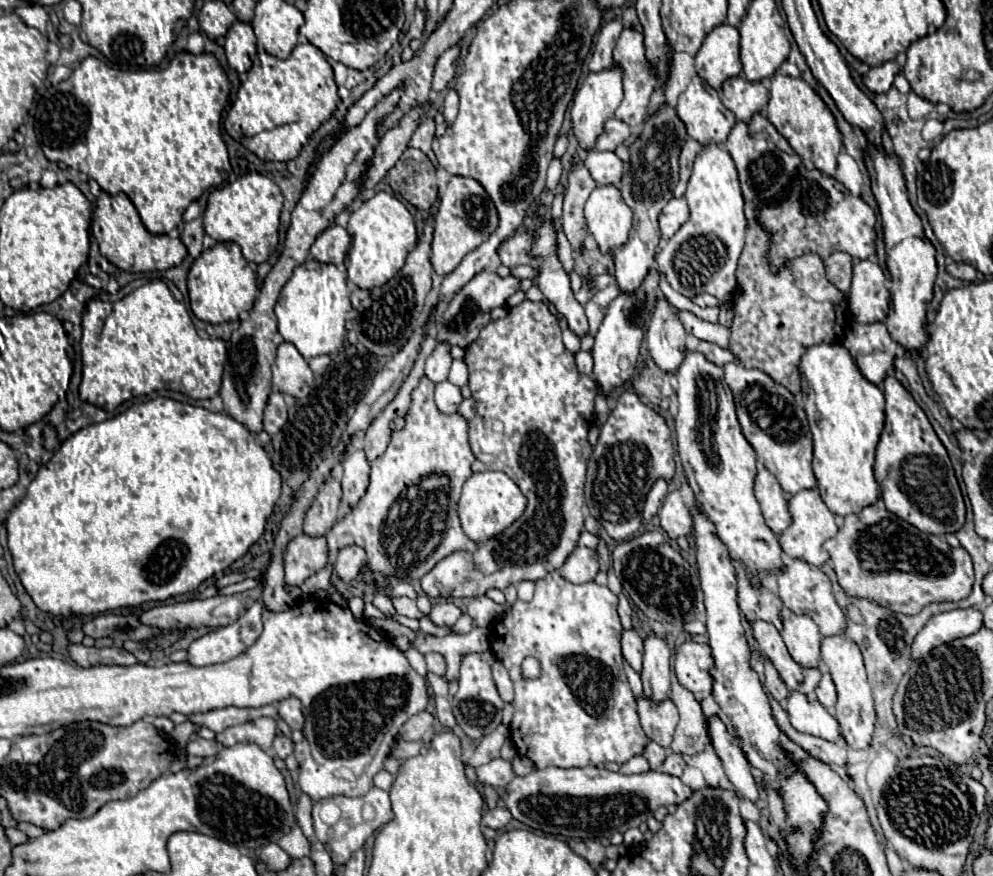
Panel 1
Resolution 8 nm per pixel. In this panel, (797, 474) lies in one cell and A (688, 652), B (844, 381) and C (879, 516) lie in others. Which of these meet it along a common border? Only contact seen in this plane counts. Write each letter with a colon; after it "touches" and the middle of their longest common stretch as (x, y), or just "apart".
A: apart
B: touches (812, 444)
C: apart

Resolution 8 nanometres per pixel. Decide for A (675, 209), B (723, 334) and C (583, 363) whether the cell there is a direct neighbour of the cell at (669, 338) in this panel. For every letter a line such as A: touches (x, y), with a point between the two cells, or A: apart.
A: apart
B: touches (680, 321)
C: apart

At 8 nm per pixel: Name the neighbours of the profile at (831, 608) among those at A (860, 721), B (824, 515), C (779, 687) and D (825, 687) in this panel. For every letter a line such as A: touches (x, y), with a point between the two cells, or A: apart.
A: touches (833, 635)
B: touches (806, 562)
C: apart
D: apart

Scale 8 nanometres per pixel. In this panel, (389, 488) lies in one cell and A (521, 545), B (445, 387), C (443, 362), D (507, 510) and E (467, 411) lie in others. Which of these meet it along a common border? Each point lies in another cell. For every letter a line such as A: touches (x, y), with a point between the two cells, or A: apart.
A: touches (449, 555)
B: touches (437, 406)
C: touches (429, 379)
D: touches (458, 513)
E: touches (463, 417)

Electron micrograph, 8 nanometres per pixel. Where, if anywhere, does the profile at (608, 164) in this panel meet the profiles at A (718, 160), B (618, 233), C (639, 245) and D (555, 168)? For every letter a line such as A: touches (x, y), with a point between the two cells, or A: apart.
A: apart
B: touches (608, 184)
C: touches (622, 175)
D: apart

